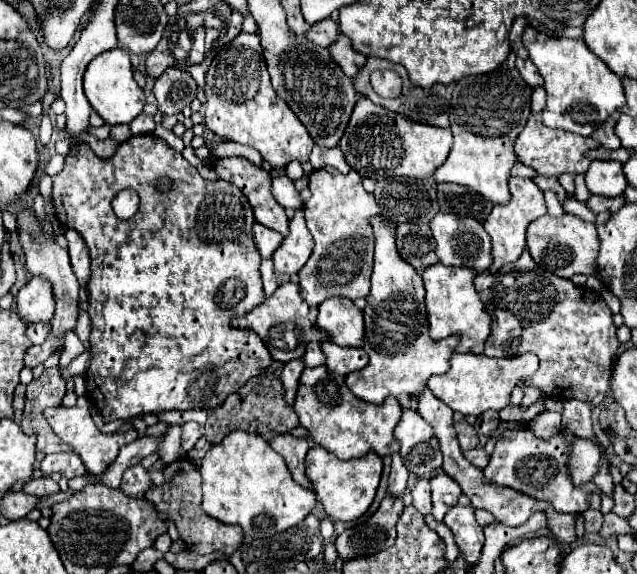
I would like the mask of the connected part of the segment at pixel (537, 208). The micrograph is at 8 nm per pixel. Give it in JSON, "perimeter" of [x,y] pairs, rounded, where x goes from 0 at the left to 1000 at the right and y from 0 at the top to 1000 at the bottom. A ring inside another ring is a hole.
{"perimeter":[[[805,307],[805,310],[799,310],[799,331],[802,331],[802,352],[793,359],[777,359],[771,366],[771,373],[765,376],[765,383],[758,387],[765,408],[771,411],[771,425],[774,425],[774,463],[771,463],[771,470],[777,470],[777,474],[793,460],[808,456],[818,446],[818,439],[824,432],[827,394],[859,369],[852,334],[846,331],[846,324],[837,314]]]}

